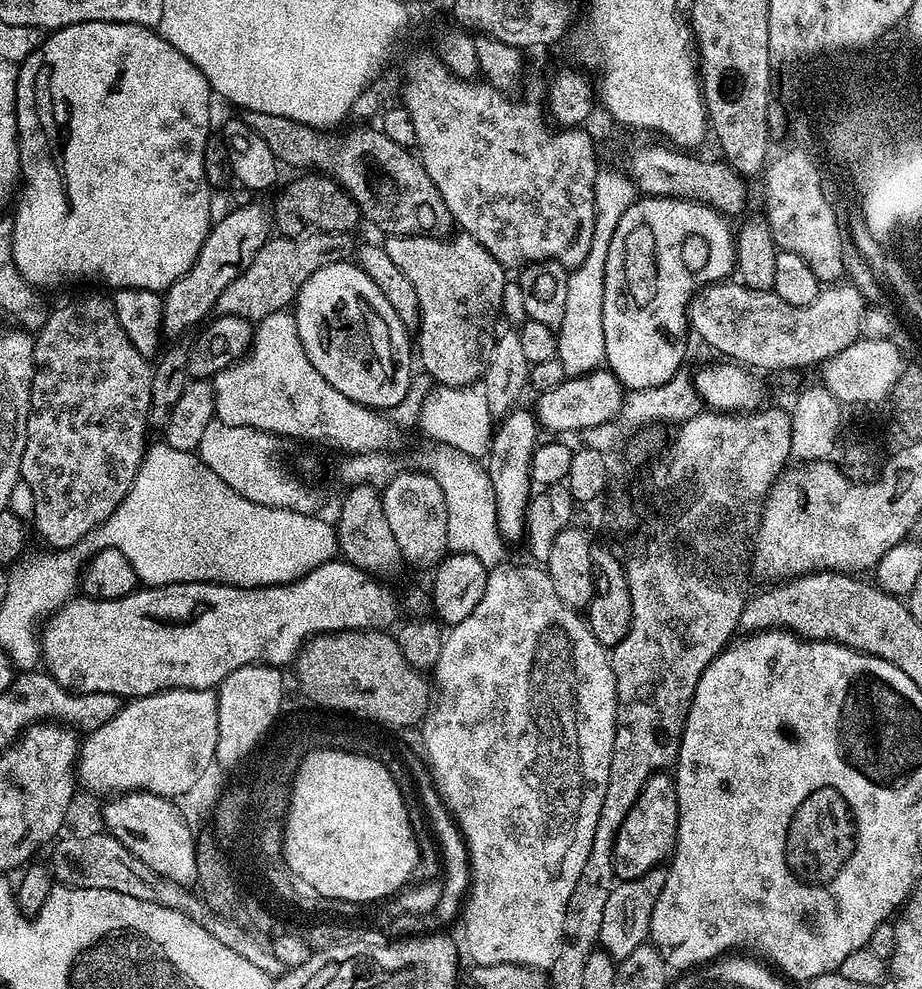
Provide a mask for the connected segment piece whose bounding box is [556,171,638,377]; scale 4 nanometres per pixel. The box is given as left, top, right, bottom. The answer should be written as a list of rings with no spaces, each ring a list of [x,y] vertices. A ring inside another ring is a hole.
[[[601,171],[594,186],[594,230],[590,252],[578,267],[571,269],[566,282],[566,314],[556,332],[556,359],[562,362],[565,377],[584,376],[605,363],[606,334],[602,330],[602,294],[606,290],[606,254],[610,254],[610,238],[622,222],[622,214],[637,199],[636,185],[627,175]]]

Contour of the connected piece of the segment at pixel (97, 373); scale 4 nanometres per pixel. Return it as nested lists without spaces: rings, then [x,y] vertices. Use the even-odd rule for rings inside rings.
[[[84,296],[81,300],[72,300],[61,308],[56,308],[44,317],[44,324],[34,336],[34,358],[32,359],[32,393],[28,403],[28,425],[26,426],[26,446],[20,455],[20,480],[30,486],[34,494],[34,506],[31,519],[36,520],[36,528],[52,550],[73,548],[78,541],[84,539],[92,529],[106,522],[114,510],[126,498],[130,486],[136,481],[140,464],[144,461],[146,445],[149,443],[149,412],[151,410],[151,380],[153,365],[149,357],[138,354],[134,350],[134,342],[126,338],[126,330],[122,330],[122,322],[118,322],[118,314],[114,310],[111,299],[105,296]]]

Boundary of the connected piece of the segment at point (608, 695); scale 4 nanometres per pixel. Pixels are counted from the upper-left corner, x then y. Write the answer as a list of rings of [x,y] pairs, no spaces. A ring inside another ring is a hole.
[[[503,562],[490,569],[482,602],[478,602],[478,606],[474,606],[472,613],[462,618],[462,622],[447,629],[442,654],[438,654],[434,669],[434,703],[429,707],[419,731],[424,739],[422,752],[432,770],[432,781],[436,783],[438,794],[448,807],[448,813],[455,818],[468,847],[472,882],[462,909],[462,921],[464,944],[468,947],[469,958],[473,960],[471,963],[487,966],[510,962],[548,970],[552,967],[558,946],[564,940],[566,902],[570,902],[570,893],[578,882],[578,874],[582,874],[582,866],[586,866],[586,858],[594,842],[594,829],[598,827],[598,813],[602,811],[602,798],[606,798],[606,782],[610,782],[610,758],[614,754],[616,737],[616,679],[609,649],[603,648],[598,638],[594,638],[587,619],[558,598],[554,582],[550,582],[543,567],[527,563]]]

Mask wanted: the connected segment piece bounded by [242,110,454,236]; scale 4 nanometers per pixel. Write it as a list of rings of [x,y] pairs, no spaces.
[[[247,110],[242,118],[246,126],[250,126],[254,134],[258,134],[258,138],[266,141],[266,146],[270,146],[270,150],[281,165],[300,168],[296,170],[314,169],[318,172],[327,172],[333,179],[339,181],[358,204],[361,217],[382,230],[381,233],[391,236],[443,235],[451,229],[450,226],[453,227],[454,221],[449,208],[442,200],[438,188],[434,186],[433,179],[426,174],[423,164],[409,149],[398,146],[379,128],[374,126],[358,128],[340,139],[328,136],[332,134],[327,131],[306,127],[280,115],[262,114],[258,110]]]

